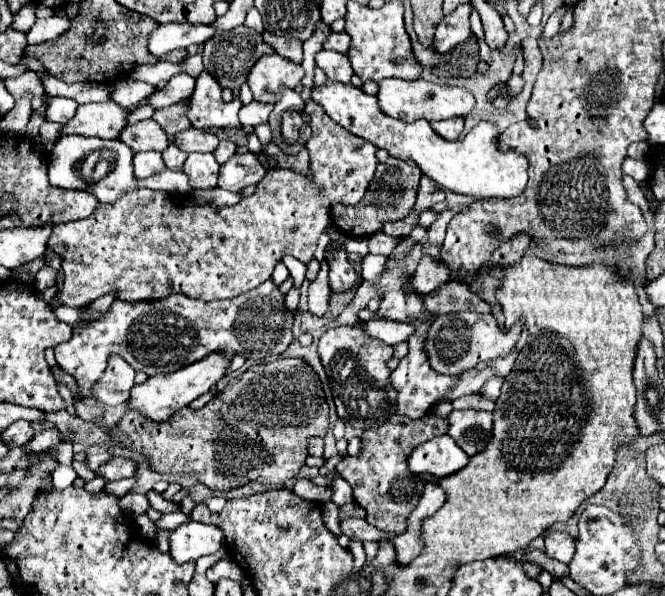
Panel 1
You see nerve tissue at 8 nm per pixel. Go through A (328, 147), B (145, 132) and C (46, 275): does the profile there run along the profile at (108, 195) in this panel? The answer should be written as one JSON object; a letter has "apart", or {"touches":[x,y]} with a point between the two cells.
{"A":{"touches":[118,197]},"B":{"touches":[126,144]},"C":"apart"}

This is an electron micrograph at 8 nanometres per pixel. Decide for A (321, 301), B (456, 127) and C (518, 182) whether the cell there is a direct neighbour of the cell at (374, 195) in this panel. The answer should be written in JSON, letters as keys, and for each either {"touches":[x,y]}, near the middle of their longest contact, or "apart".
{"A":"apart","B":"apart","C":{"touches":[410,162]}}

